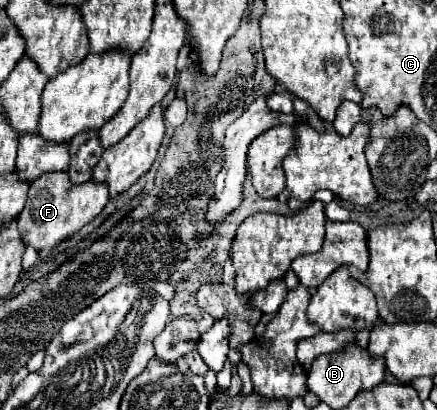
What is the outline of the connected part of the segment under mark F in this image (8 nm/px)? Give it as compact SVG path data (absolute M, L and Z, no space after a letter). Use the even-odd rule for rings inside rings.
M67 172L43 174L43 178L35 178L29 186L29 196L23 212L19 214L19 232L25 244L35 250L53 248L63 238L77 232L81 226L89 224L109 202L107 186L99 186L99 182L85 182L83 186L71 186L71 178Z

